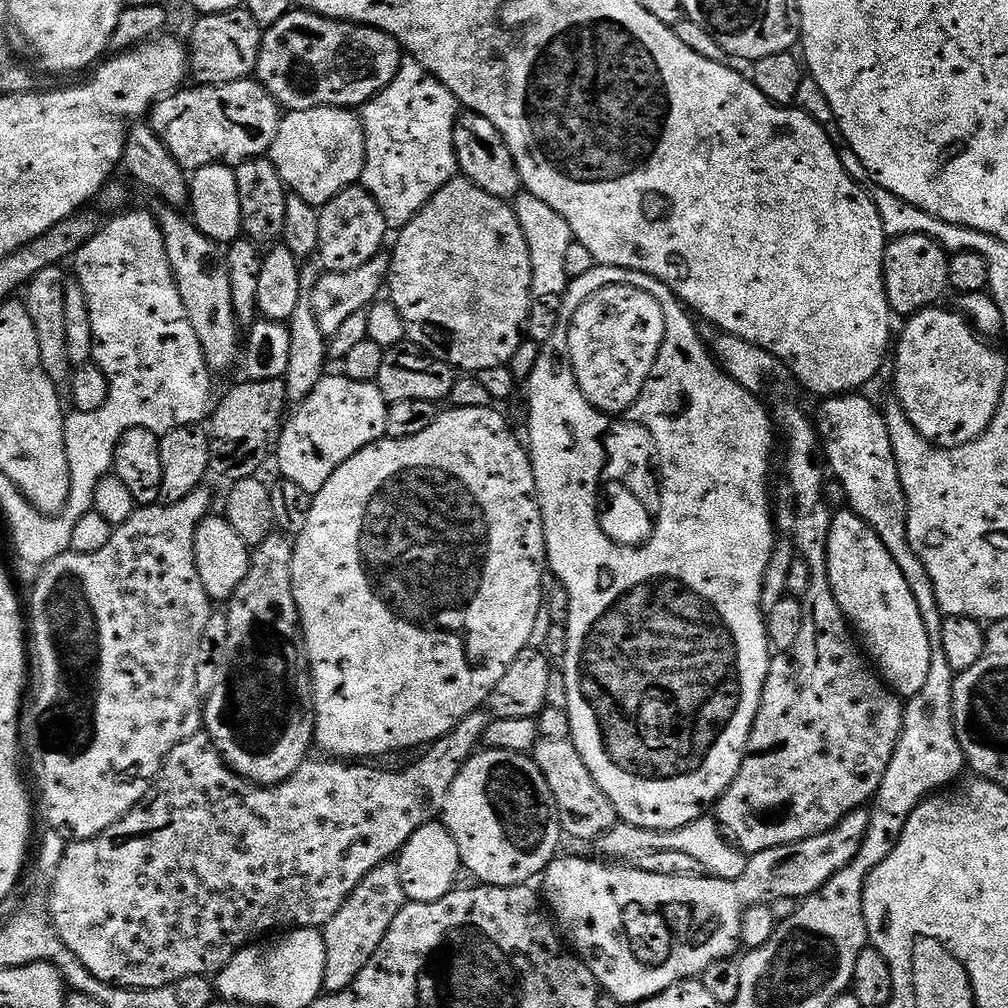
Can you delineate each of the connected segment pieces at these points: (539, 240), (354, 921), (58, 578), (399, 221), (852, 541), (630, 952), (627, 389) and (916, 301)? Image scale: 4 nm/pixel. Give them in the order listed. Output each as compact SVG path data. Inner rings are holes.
M521 191L515 197L514 207L516 217L522 226L522 234L528 243L530 250L530 262L532 263L532 311L528 317L526 329L527 339L543 345L554 338L554 330L562 326L560 311L566 307L566 290L568 289L568 275L566 274L566 250L572 245L572 231L566 226L566 218L558 214L542 198L534 198L534 194Z
M395 862L380 864L346 898L346 902L334 918L325 924L322 931L326 946L326 970L324 971L323 991L341 992L346 990L362 974L366 962L382 946L382 938L386 938L386 930L390 930L390 922L398 918L406 901L402 890L402 878L398 878L398 866Z
M208 486L195 488L190 494L186 494L186 498L182 498L182 502L177 504L165 504L157 502L155 504L145 504L137 507L135 512L125 524L118 525L114 528L110 542L106 542L106 546L102 546L102 550L98 550L94 554L78 554L71 550L61 554L58 558L54 558L50 563L43 565L40 577L36 580L36 585L32 588L32 616L30 612L30 657L32 670L30 673L30 695L26 700L24 709L25 730L34 734L34 750L27 753L27 763L30 765L30 776L36 779L36 784L40 787L40 792L44 795L44 816L48 819L47 827L53 832L62 834L62 838L69 842L89 840L98 834L102 834L102 830L106 830L110 826L114 826L120 821L125 814L132 809L141 798L152 789L152 782L157 774L162 770L162 766L166 762L166 758L174 750L174 746L178 746L186 738L196 735L202 728L202 697L196 690L196 667L198 666L198 654L200 653L200 642L202 640L202 630L206 630L206 622L210 622L214 611L213 601L209 600L206 590L202 586L202 578L198 578L198 566L194 562L194 534L198 530L198 526L213 511L212 508L212 492Z
M405 59L400 72L377 96L363 105L362 119L366 138L366 158L360 184L373 196L386 218L389 229L405 228L424 207L446 186L446 182L457 179L458 165L454 130L458 119L458 101L446 85L438 82L418 61Z
M843 511L833 515L828 535L830 590L834 590L842 614L858 633L863 651L874 661L875 671L897 696L911 698L930 678L930 638L918 602L914 602L898 562L890 558L882 538L858 513Z
M857 810L851 812L837 828L814 838L753 852L748 856L746 870L735 878L721 878L716 874L674 878L643 872L639 866L620 868L624 866L560 854L542 873L542 900L567 947L580 957L590 974L594 974L601 993L607 999L615 1000L617 1005L635 1006L662 994L662 990L678 982L703 977L714 962L735 957L736 948L741 947L742 920L748 908L756 904L776 906L779 900L796 902L814 895L823 884L830 882L830 878L834 878L834 874L838 874L838 870L855 858L858 850L862 850L870 820L867 811Z
M609 286L598 290L588 300L581 300L575 305L576 313L572 321L566 324L568 339L571 341L570 362L574 370L574 378L582 390L582 394L598 411L609 414L627 412L630 404L640 399L640 391L650 378L650 370L654 370L654 362L664 345L666 318L660 305L646 290L638 290L627 286Z
M926 234L889 239L884 250L884 285L888 304L897 317L915 316L924 308L933 307L939 301L936 299L949 291L948 258L943 246Z

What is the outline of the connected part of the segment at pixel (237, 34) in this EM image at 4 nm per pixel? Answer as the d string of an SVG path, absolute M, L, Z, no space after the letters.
M242 7L236 8L232 12L223 12L217 16L200 16L197 21L197 24L192 28L192 37L187 37L186 40L191 79L200 86L215 86L249 79L256 70L262 30L254 22L254 18L250 18L248 9Z

